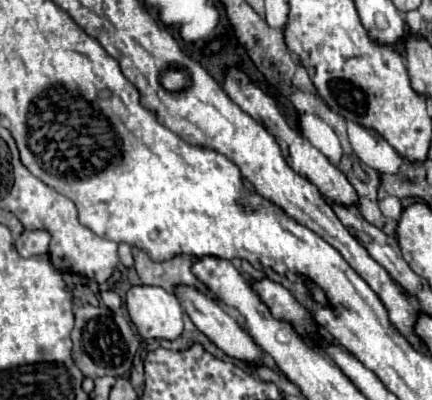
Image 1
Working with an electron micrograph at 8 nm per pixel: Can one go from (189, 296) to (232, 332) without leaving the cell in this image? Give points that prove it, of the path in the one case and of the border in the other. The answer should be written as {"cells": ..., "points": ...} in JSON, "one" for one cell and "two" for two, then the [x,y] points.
{"cells":"one","points":[[227,320]]}

